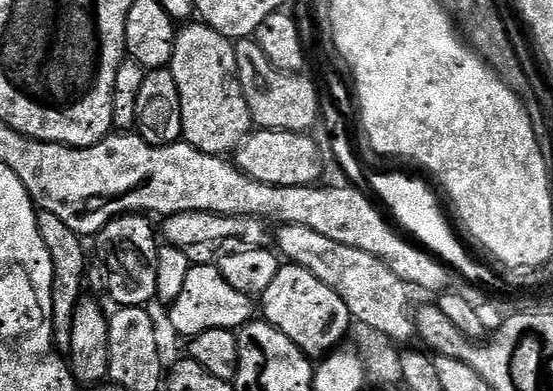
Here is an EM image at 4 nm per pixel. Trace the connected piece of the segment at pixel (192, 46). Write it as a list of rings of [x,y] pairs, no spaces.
[[[190,21],[183,27],[186,28],[183,31],[181,28],[175,34],[174,52],[168,64],[168,69],[176,81],[176,89],[180,93],[182,139],[191,143],[196,150],[209,155],[229,156],[238,150],[238,147],[245,142],[252,131],[248,101],[244,97],[244,89],[238,80],[234,43],[201,21]]]

